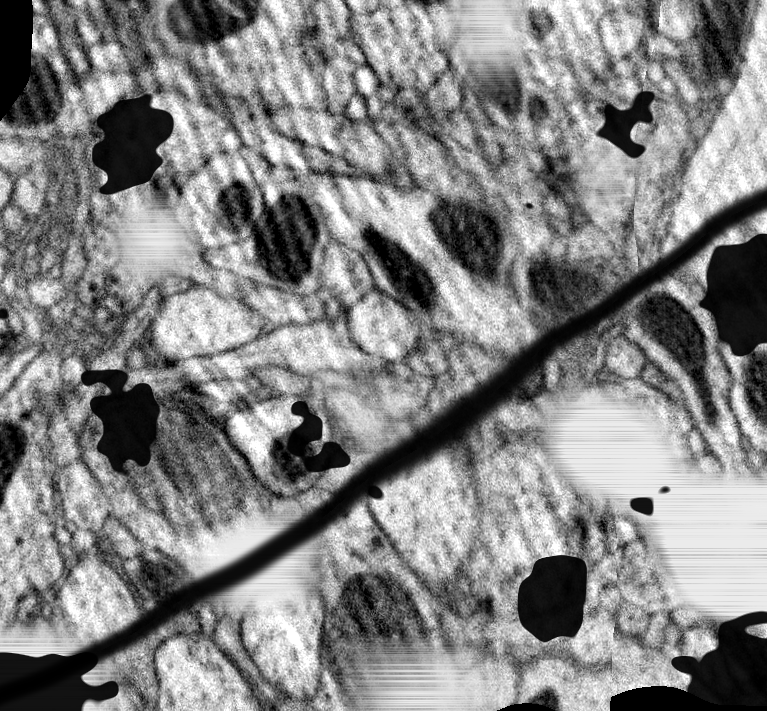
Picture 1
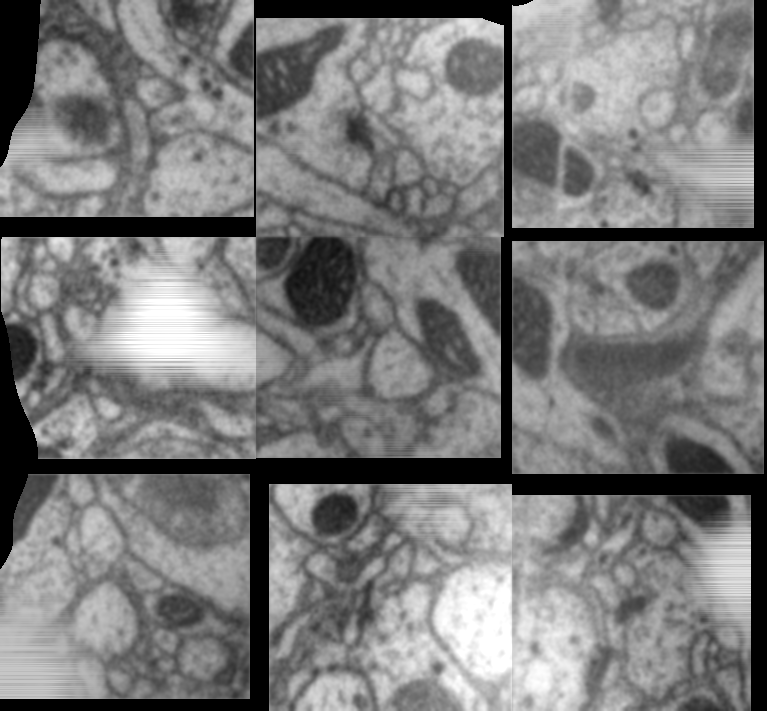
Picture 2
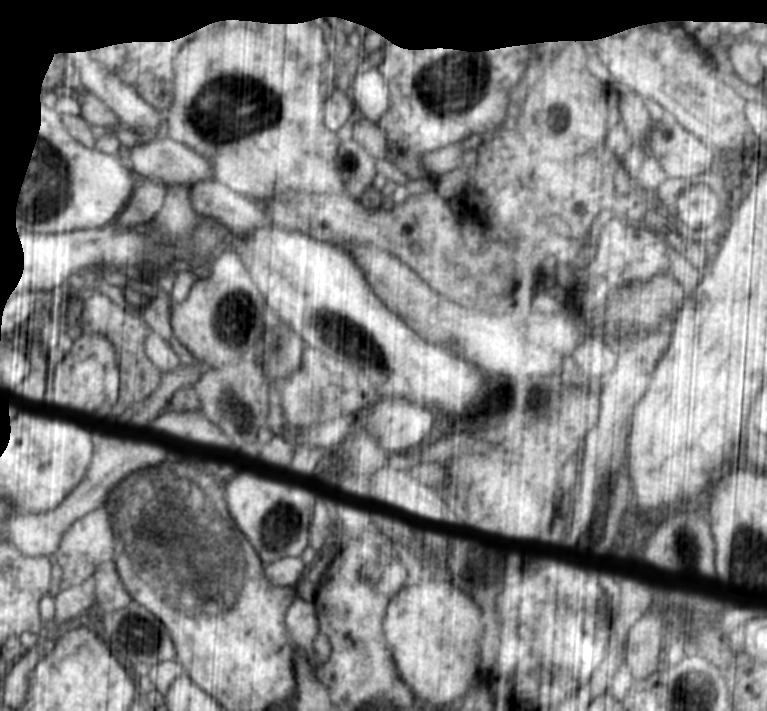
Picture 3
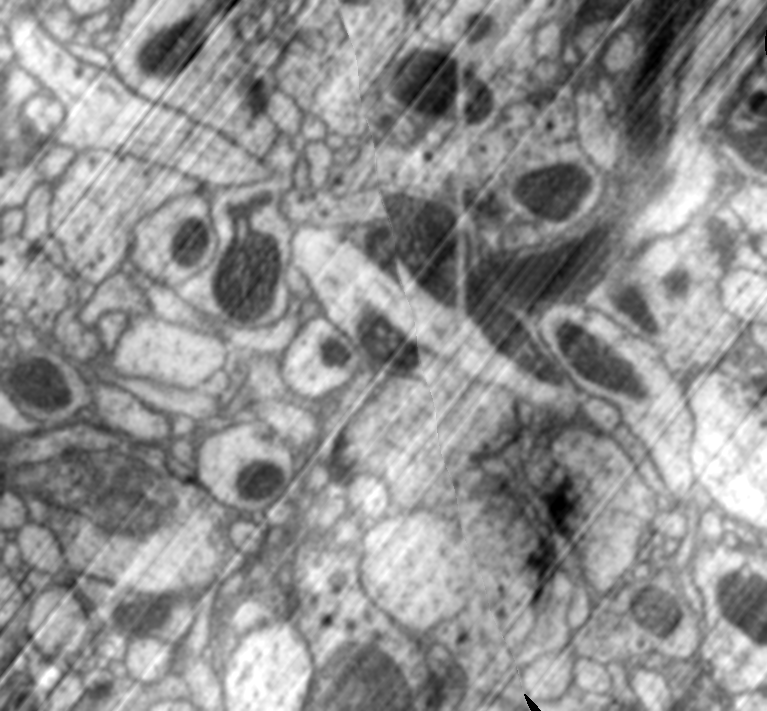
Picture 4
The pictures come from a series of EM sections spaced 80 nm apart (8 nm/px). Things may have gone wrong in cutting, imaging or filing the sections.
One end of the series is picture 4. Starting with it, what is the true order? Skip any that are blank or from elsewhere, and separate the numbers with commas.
4, 2, 1, 3

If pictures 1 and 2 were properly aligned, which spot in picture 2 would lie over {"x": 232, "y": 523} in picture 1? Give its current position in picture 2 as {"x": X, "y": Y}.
{"x": 244, "y": 557}

